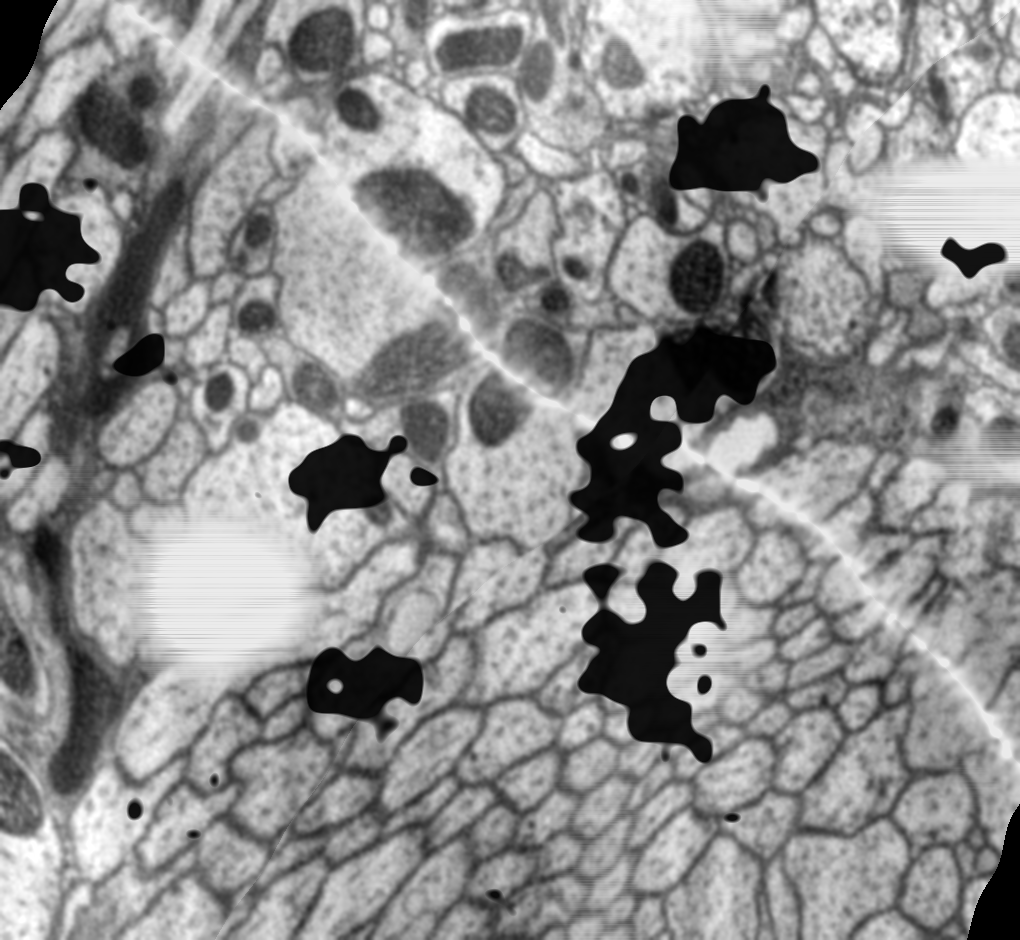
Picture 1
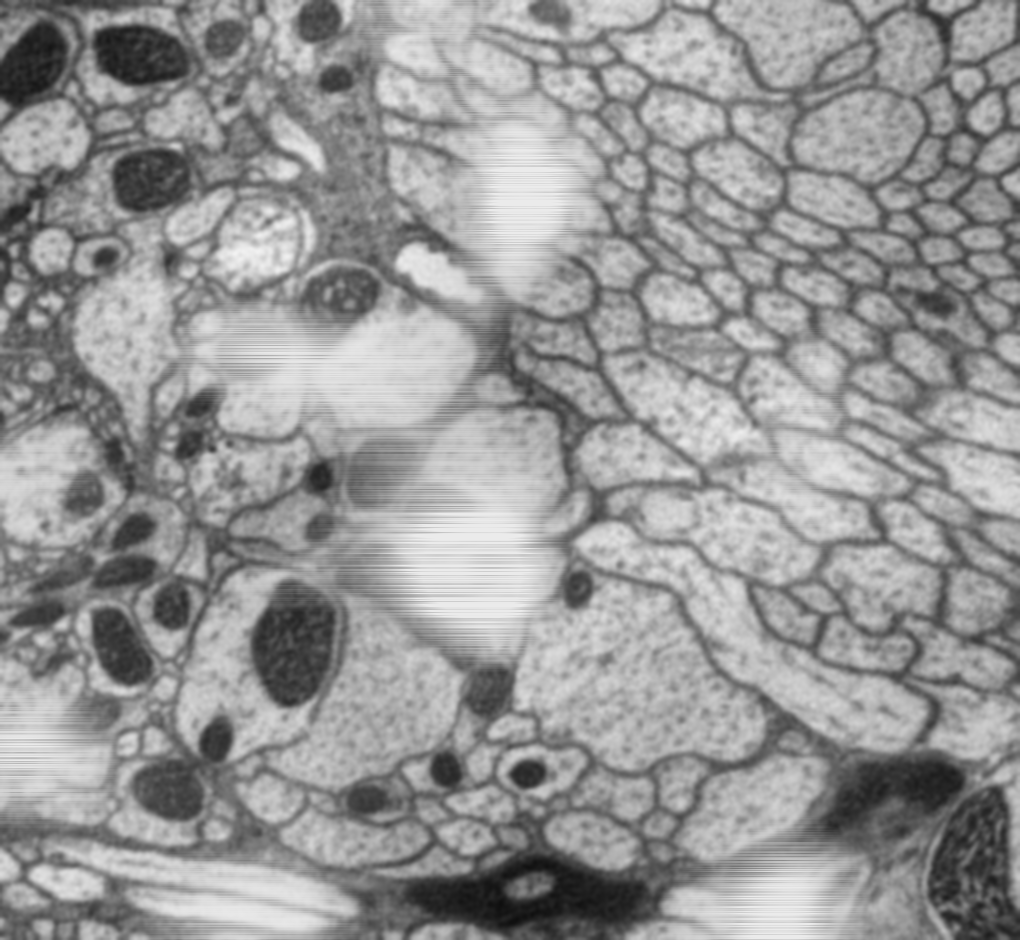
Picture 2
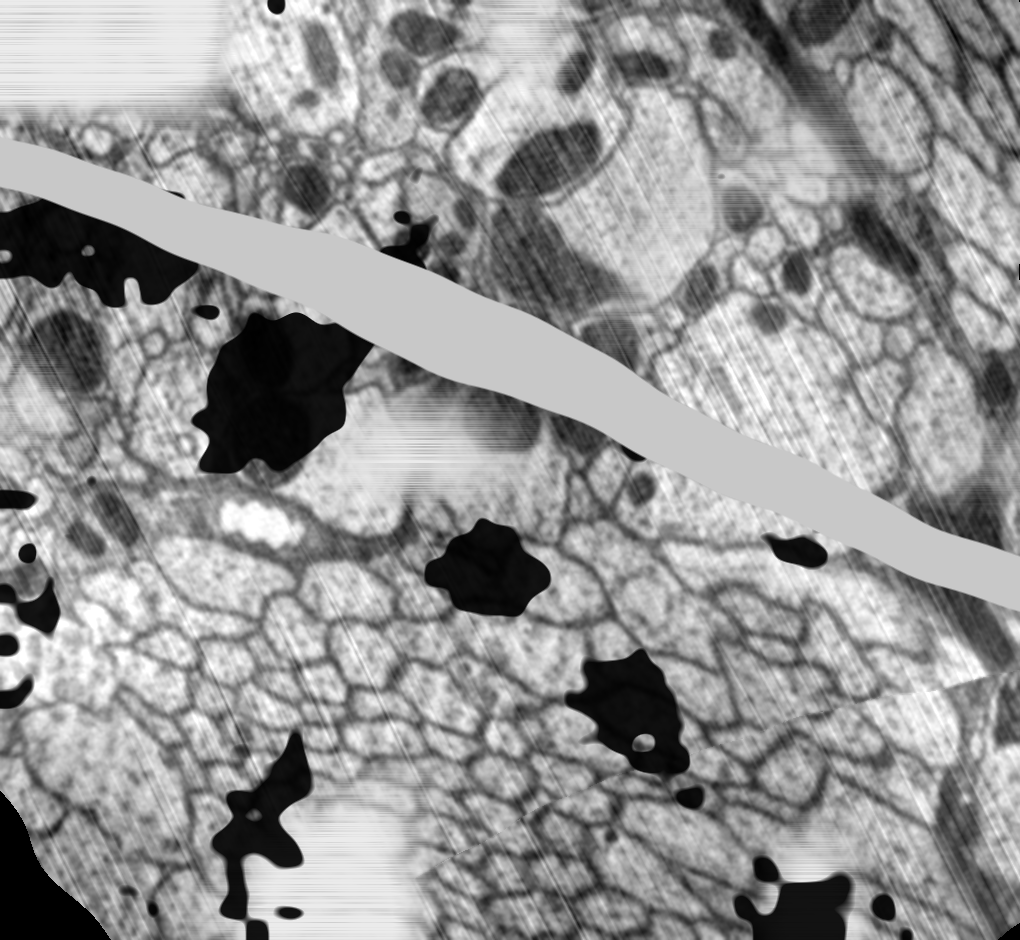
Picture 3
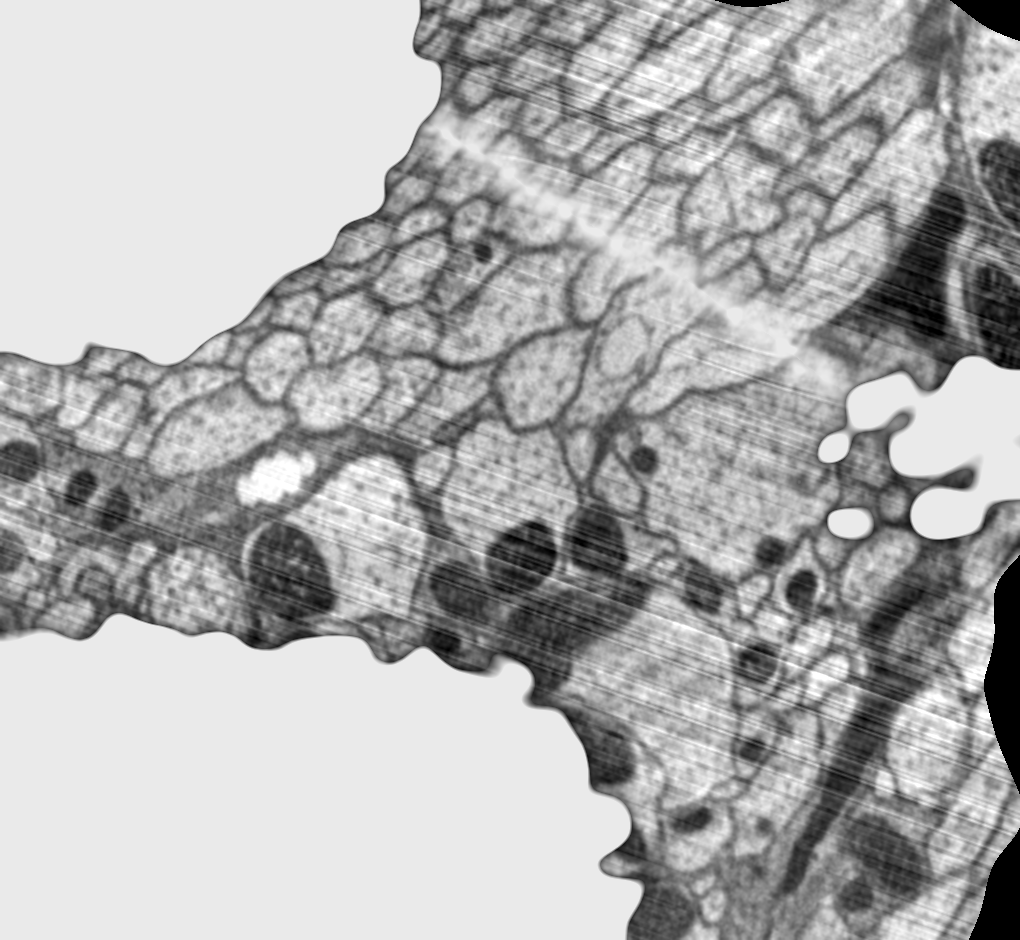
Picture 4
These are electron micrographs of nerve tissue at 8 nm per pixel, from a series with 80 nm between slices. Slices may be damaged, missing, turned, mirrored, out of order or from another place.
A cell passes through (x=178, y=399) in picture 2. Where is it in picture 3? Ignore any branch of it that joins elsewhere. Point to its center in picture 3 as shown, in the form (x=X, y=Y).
(x=269, y=204)

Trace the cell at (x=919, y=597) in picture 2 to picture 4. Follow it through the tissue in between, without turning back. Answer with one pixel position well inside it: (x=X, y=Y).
(x=734, y=196)

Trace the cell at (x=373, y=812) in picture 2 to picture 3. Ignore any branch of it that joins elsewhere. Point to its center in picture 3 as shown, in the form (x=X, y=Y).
(x=728, y=141)

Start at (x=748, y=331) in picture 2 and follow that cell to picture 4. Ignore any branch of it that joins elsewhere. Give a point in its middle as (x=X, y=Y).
(x=466, y=223)

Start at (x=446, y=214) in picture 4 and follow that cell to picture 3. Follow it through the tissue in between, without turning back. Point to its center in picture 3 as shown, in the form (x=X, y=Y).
(x=463, y=749)

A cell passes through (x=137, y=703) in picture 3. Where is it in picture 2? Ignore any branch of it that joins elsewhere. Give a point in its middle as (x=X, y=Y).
(x=549, y=53)

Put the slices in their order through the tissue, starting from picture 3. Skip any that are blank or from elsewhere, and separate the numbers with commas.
3, 4, 1, 2

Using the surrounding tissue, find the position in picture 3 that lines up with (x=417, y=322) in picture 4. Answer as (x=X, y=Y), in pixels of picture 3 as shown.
(x=448, y=657)

